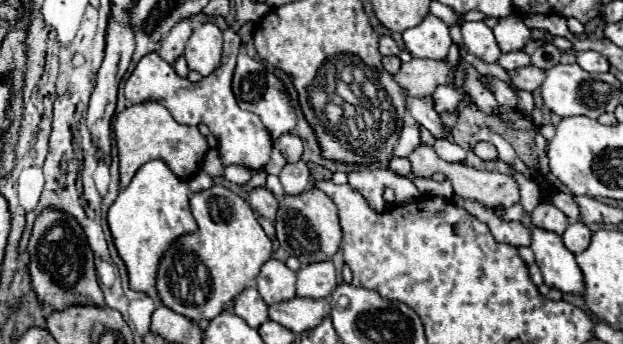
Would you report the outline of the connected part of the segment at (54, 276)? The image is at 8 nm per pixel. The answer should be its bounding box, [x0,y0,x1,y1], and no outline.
[28,210,104,310]

